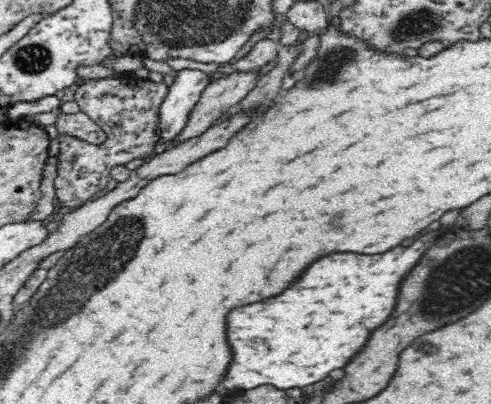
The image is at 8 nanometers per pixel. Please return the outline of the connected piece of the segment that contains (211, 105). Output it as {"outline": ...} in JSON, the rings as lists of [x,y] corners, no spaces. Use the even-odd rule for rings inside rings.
{"outline":[[[234,72],[230,76],[217,76],[204,89],[198,103],[193,107],[186,127],[176,135],[177,144],[202,135],[215,125],[224,114],[236,109],[259,80],[256,72]]]}

